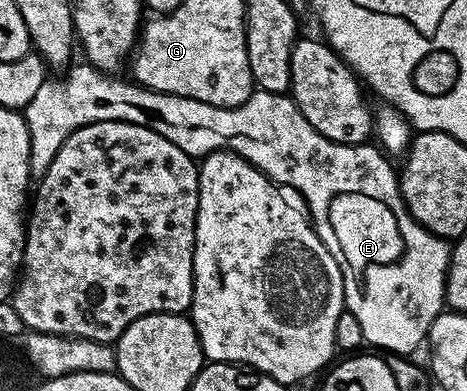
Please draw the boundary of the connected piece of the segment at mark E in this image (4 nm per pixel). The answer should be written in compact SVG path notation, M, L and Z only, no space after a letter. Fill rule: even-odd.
M89 64L83 67L82 74L72 75L67 86L54 80L40 84L36 96L28 100L24 109L30 145L30 173L35 179L42 178L44 172L48 172L48 164L52 164L56 152L60 152L60 144L64 144L66 137L89 122L127 122L143 126L164 136L164 140L172 140L180 152L195 160L201 160L217 150L231 150L256 167L271 182L282 188L291 186L303 198L301 201L315 232L320 236L324 248L332 252L340 268L344 306L360 323L364 343L379 346L374 347L379 351L391 350L394 356L410 356L421 342L423 345L427 341L430 325L444 310L451 247L447 239L428 232L411 216L406 201L402 199L399 175L395 167L394 170L390 167L391 159L377 145L349 146L320 136L320 132L316 132L316 128L304 120L289 93L277 94L255 89L248 100L244 100L244 104L217 106L204 104L204 100L188 96L162 94L130 80L120 82L116 79L118 77Z

